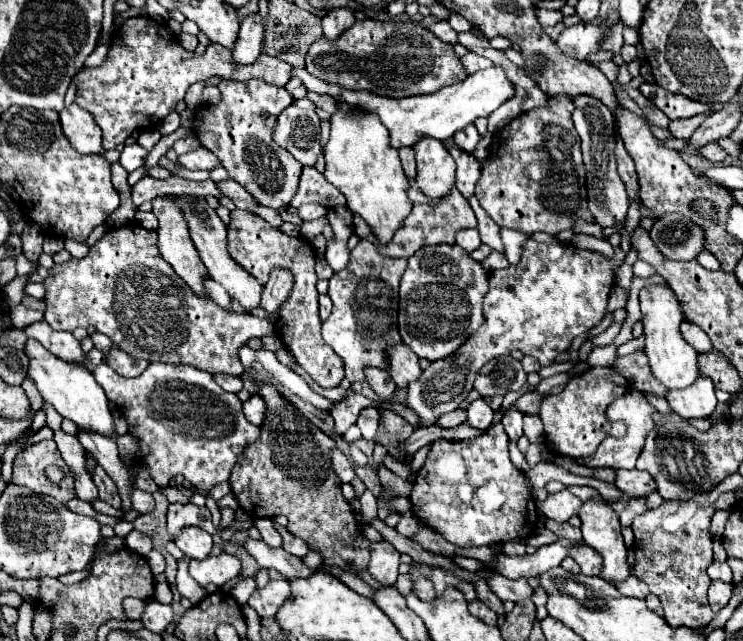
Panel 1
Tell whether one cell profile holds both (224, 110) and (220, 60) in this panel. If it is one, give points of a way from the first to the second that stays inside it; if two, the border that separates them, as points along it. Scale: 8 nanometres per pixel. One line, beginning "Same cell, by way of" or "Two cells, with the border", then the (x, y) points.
Two cells, with the border (222, 79), (240, 82), (260, 79), (274, 86), (286, 87)

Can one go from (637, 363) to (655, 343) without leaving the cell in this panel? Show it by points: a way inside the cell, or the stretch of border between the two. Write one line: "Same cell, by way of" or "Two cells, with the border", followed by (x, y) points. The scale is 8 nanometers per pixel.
Two cells, with the border (643, 350), (646, 353), (646, 356), (649, 358), (652, 374), (667, 388), (667, 390)

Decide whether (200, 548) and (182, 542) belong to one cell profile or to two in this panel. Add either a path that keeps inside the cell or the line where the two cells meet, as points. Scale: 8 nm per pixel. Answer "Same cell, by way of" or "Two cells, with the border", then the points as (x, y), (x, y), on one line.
Same cell, by way of (190, 542)

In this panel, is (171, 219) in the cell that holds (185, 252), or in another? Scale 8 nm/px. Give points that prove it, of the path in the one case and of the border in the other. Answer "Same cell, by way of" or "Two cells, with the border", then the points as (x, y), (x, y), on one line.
Same cell, by way of (173, 237)

